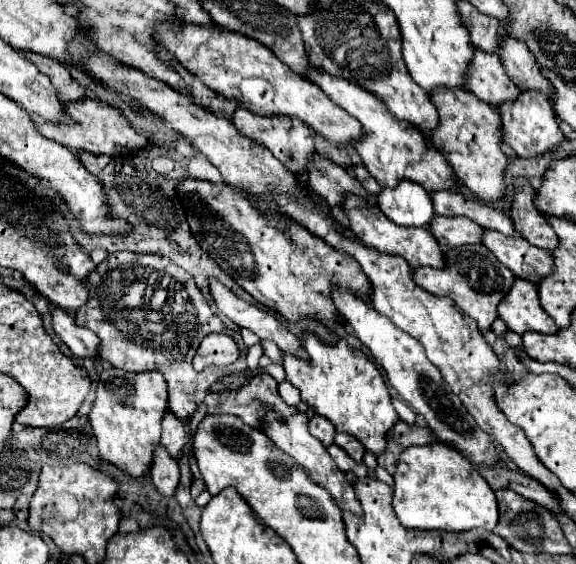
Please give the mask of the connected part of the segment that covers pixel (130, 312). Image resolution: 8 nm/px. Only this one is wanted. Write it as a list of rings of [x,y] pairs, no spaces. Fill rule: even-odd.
[[[116,251],[110,253],[100,265],[96,265],[96,269],[90,273],[88,279],[88,287],[90,287],[90,299],[86,301],[86,307],[78,307],[78,311],[74,313],[74,323],[80,327],[86,327],[90,331],[94,331],[100,339],[98,345],[98,357],[108,361],[114,367],[120,367],[124,371],[160,371],[168,383],[168,407],[170,411],[180,419],[180,421],[188,421],[190,415],[194,415],[194,411],[198,409],[200,403],[206,403],[206,413],[228,413],[228,415],[238,415],[242,417],[248,425],[262,429],[258,423],[258,417],[264,415],[264,405],[270,405],[272,409],[276,409],[278,413],[282,413],[282,417],[294,415],[294,411],[298,411],[296,407],[286,405],[280,395],[278,395],[278,383],[272,379],[272,375],[268,373],[260,373],[254,375],[254,379],[242,387],[240,391],[220,391],[220,393],[212,393],[210,391],[210,379],[214,381],[214,377],[210,375],[210,369],[204,371],[194,371],[192,367],[192,355],[196,353],[202,337],[208,335],[208,331],[216,331],[216,333],[226,333],[232,335],[236,341],[240,341],[238,331],[228,329],[208,307],[204,295],[198,291],[194,279],[190,279],[190,275],[186,275],[186,271],[182,271],[176,263],[170,263],[170,259],[160,257],[160,255],[136,255],[132,251]]]

